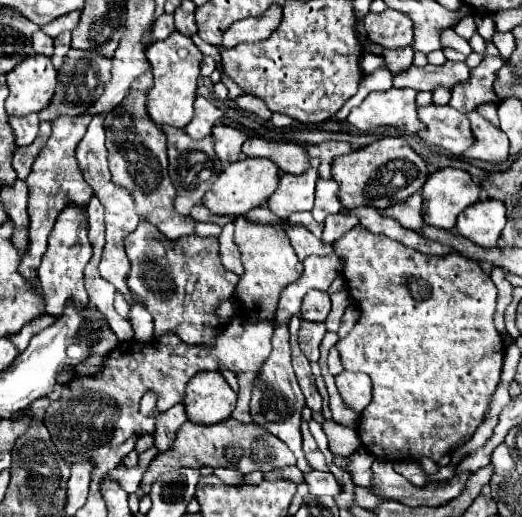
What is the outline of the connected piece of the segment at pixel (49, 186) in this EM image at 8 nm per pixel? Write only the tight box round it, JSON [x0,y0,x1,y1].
[19,115,91,285]

